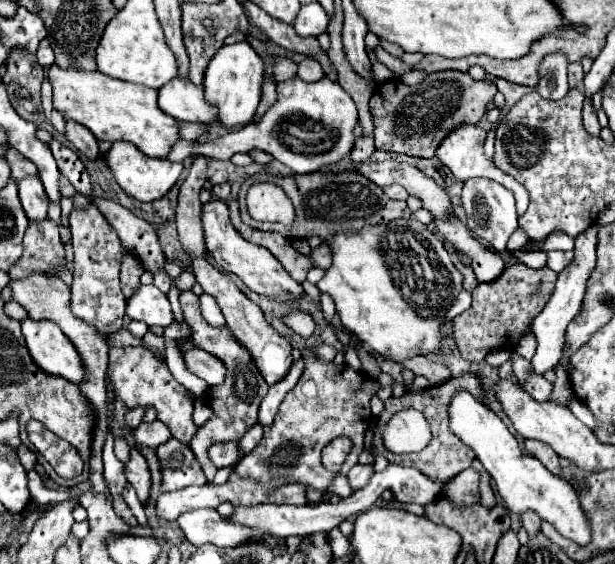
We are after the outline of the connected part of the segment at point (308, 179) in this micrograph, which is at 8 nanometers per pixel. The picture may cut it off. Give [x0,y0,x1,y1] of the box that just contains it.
[238,171,412,241]

